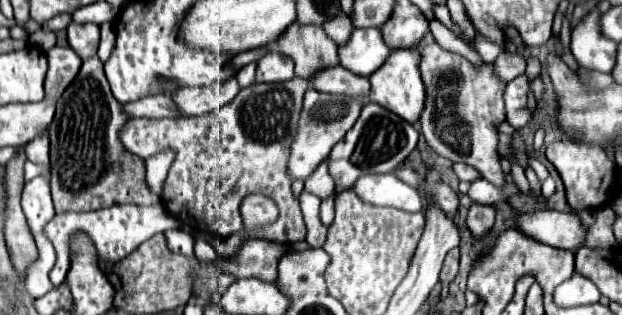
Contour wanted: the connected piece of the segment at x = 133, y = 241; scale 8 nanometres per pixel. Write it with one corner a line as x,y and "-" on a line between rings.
116,204
110,208
100,208
96,212
62,212
56,214
48,224
46,224
46,238
54,244
56,248
56,264
50,270
50,280
52,284
62,284
66,278
66,272
70,268
70,234
76,230
84,230
92,240
98,250
98,266
102,268
104,262
118,262
130,252
134,252
144,240
152,238
158,232
166,232
168,228
178,228
180,222
162,206
132,206
132,204

